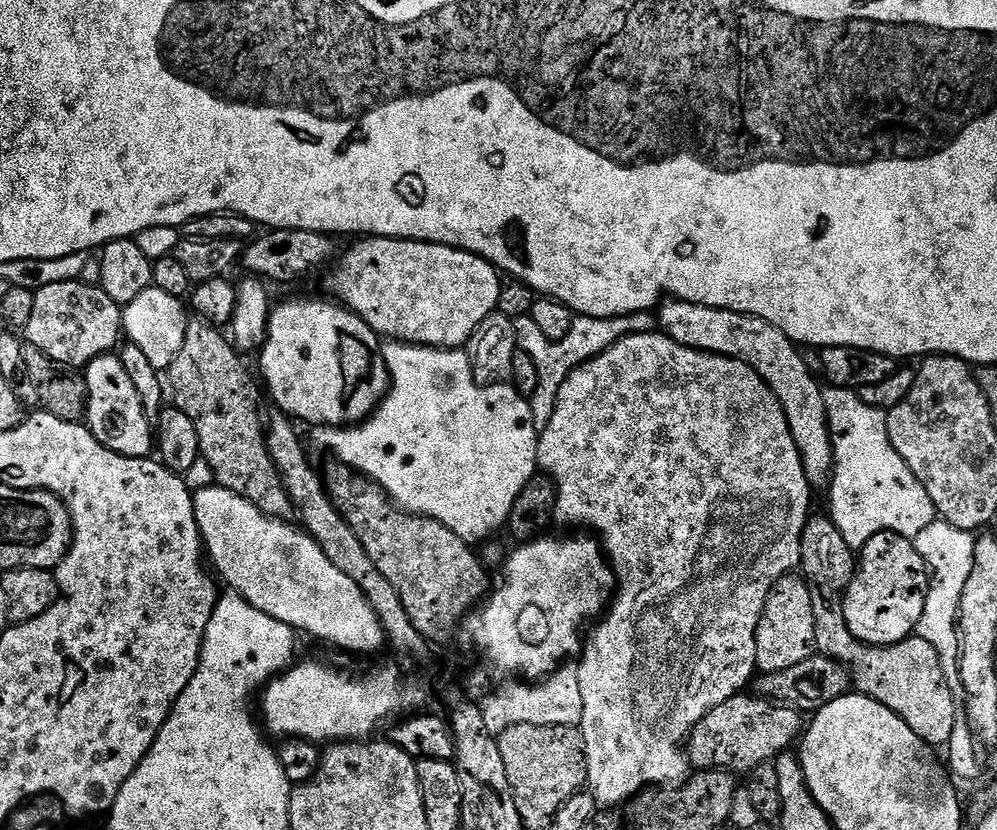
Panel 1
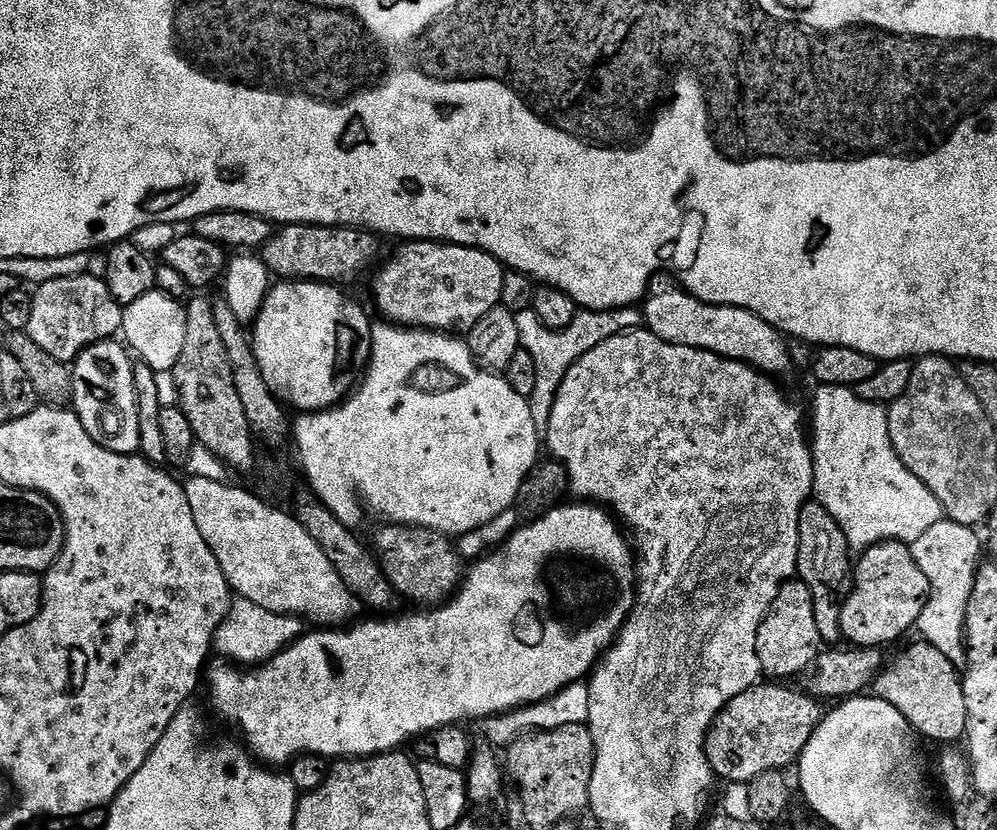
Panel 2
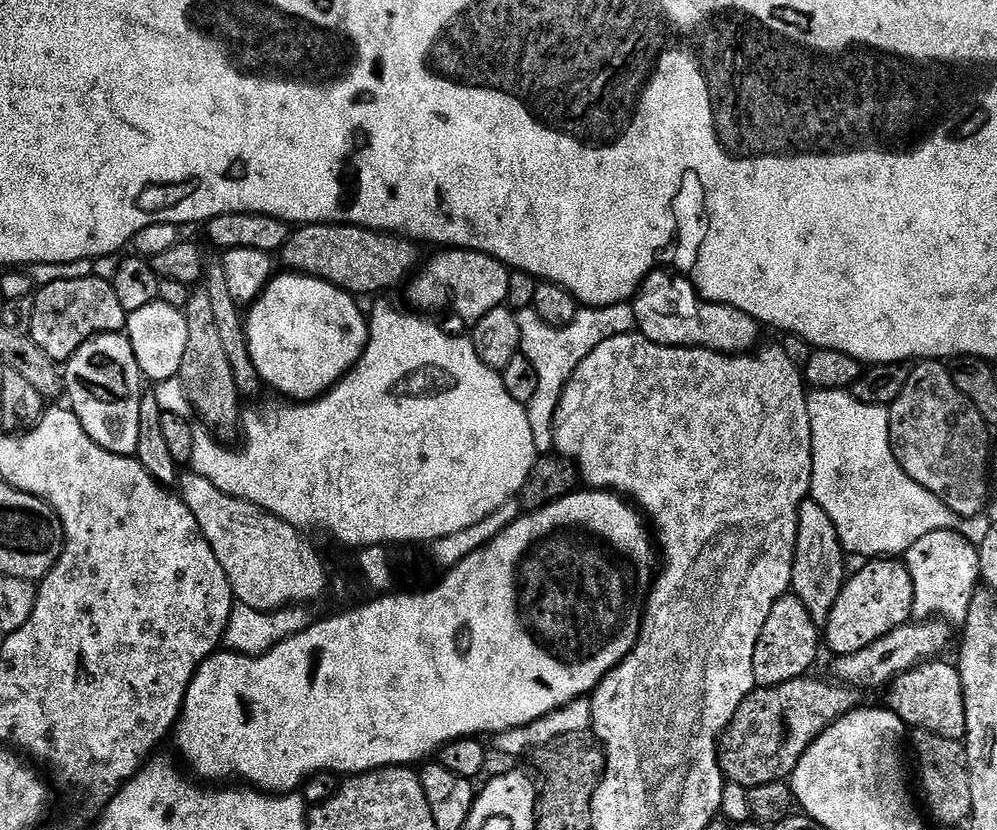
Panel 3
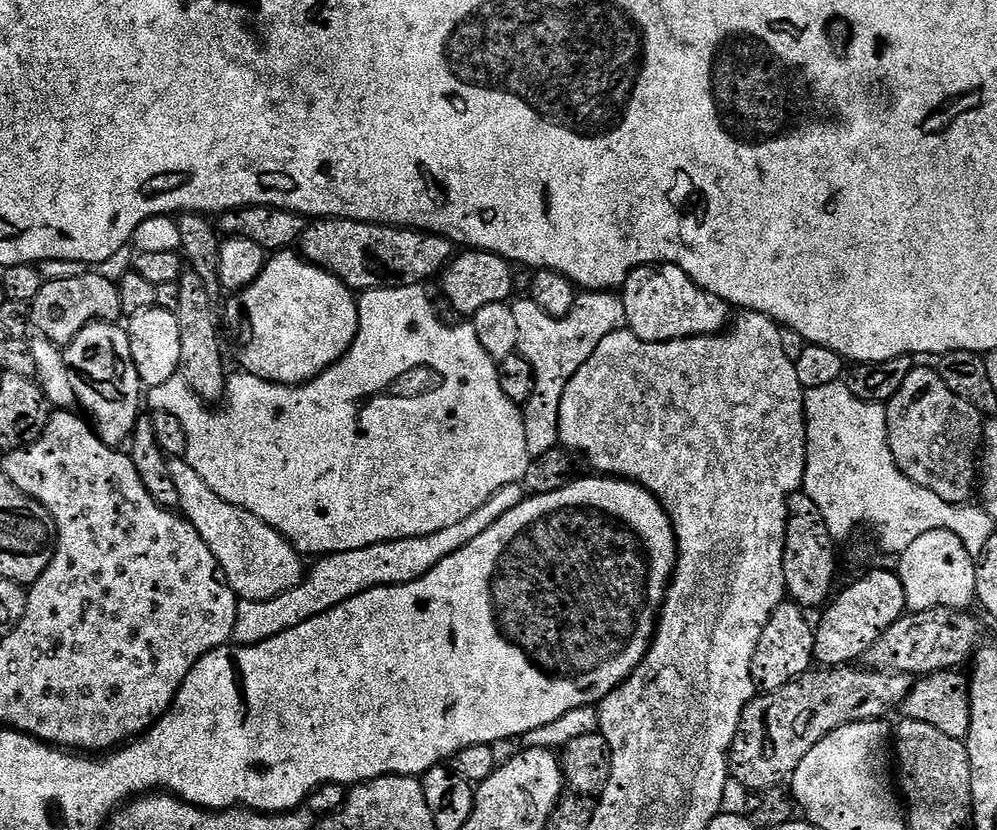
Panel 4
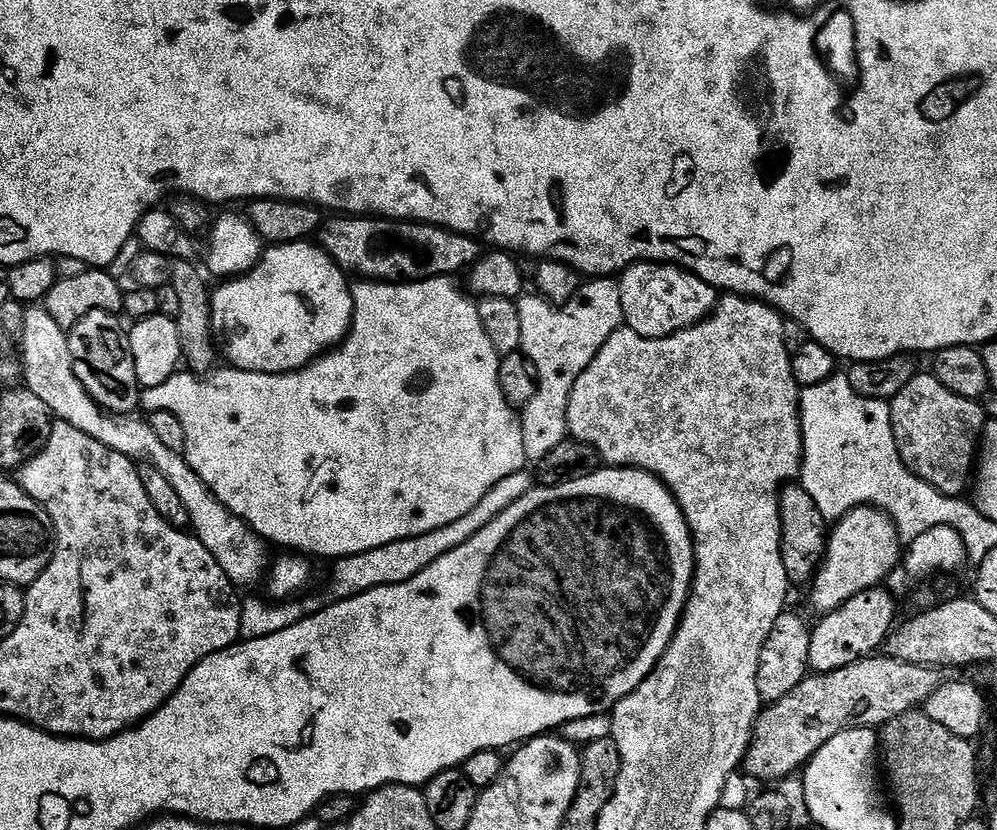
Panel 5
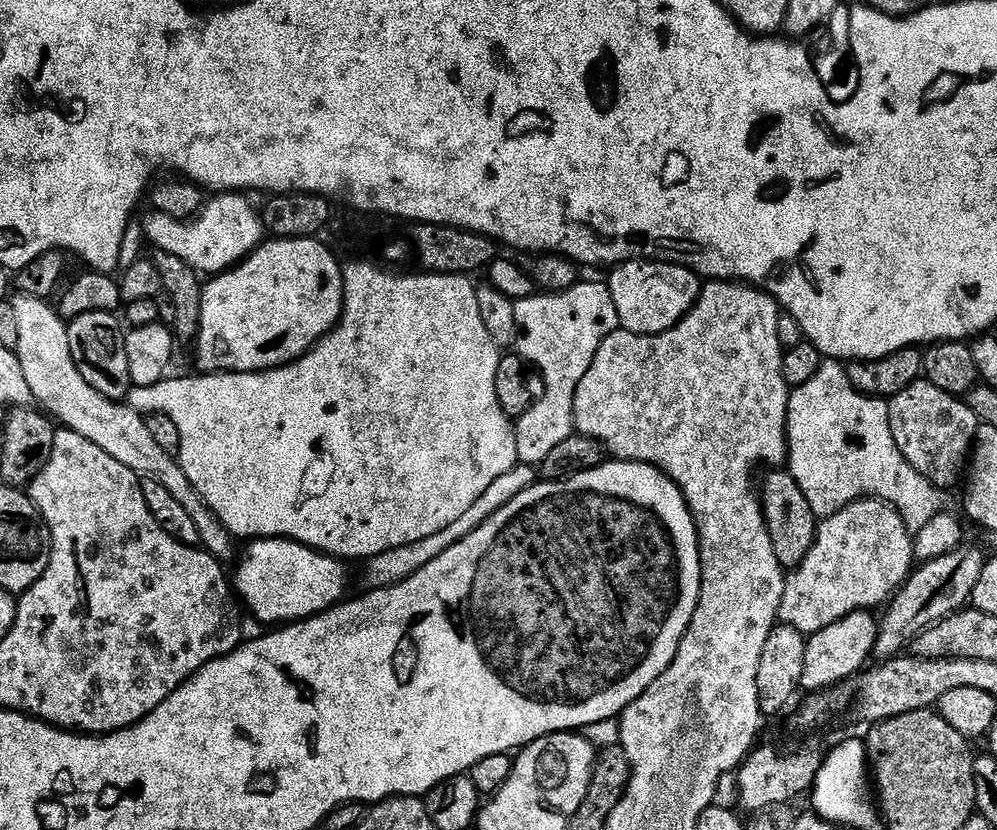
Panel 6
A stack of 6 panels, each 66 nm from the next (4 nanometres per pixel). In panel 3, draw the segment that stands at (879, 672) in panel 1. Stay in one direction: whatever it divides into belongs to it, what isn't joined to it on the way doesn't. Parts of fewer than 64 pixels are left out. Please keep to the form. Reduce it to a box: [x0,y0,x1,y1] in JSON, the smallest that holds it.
[791,500,966,741]

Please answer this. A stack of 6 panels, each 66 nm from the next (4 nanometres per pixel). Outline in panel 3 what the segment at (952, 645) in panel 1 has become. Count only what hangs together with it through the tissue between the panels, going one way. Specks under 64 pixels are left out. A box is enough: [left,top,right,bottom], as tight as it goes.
[906,530,981,626]

